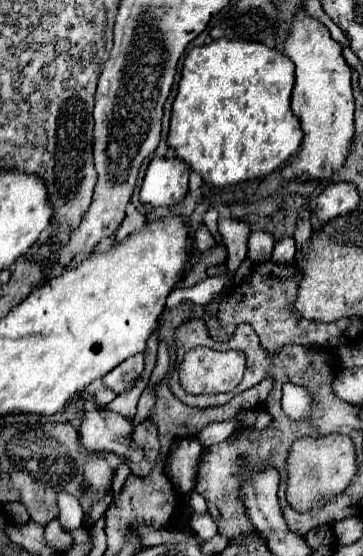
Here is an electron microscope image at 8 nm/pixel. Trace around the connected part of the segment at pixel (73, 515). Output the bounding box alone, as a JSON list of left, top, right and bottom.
[58,492,84,530]

